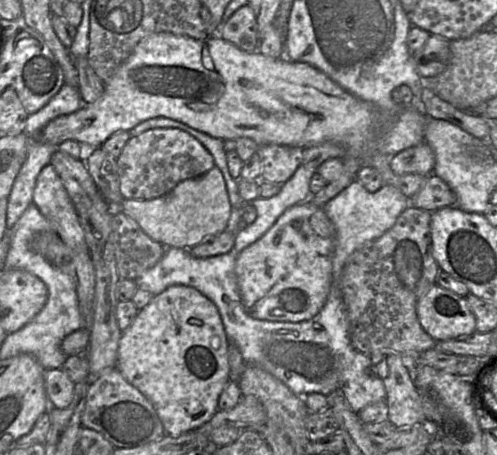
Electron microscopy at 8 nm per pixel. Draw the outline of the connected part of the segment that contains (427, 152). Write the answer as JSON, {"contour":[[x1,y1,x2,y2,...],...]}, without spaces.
{"contour":[[423,141,391,156,390,166,399,177,410,173,428,176,433,173,435,155,432,148]]}

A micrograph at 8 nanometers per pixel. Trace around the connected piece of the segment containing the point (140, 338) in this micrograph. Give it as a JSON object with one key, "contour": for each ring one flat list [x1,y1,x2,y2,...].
{"contour":[[171,285,154,295,121,334,116,368,153,406,166,435,179,436,206,423,218,410,220,393,229,381,228,339,215,304,193,287]]}

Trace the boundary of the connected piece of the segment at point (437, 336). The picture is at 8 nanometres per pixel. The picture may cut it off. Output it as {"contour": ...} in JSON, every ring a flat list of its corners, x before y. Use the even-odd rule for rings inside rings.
{"contour":[[438,284,419,299,417,315,425,332,436,342,476,332,476,319,466,298]]}

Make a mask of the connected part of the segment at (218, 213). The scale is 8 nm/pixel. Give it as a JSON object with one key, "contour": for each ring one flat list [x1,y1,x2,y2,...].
{"contour":[[215,165,199,177,178,183,163,196,149,200,123,199,119,208,154,241,165,248,181,249,190,249,205,237,223,232,231,209,223,175]]}

